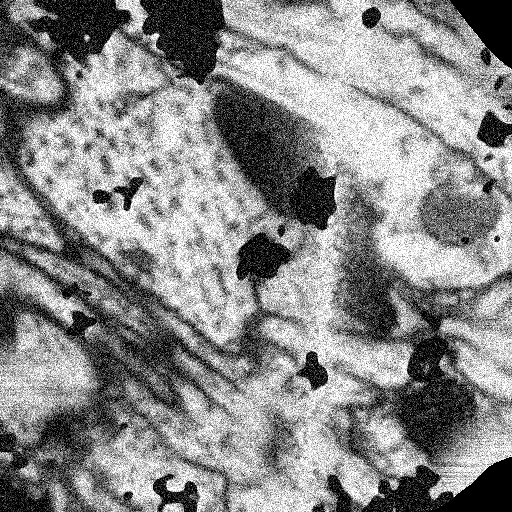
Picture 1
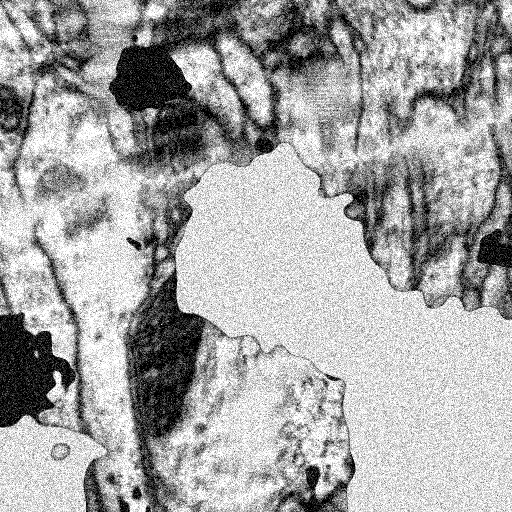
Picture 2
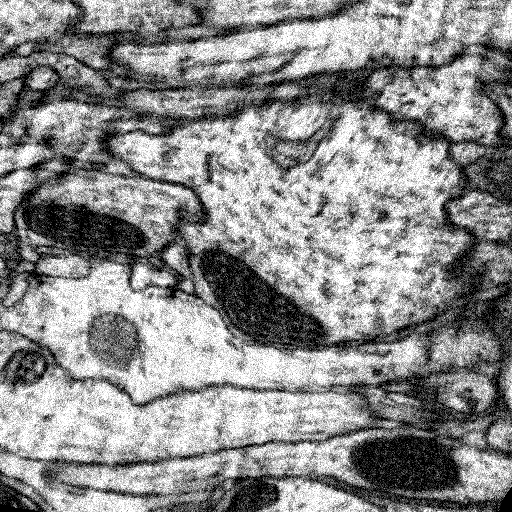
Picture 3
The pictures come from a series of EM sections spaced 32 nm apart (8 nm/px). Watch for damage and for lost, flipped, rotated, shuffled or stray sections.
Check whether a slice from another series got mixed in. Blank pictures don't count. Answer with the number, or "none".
none

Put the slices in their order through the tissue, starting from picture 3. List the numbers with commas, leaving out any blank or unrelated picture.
3, 2, 1

